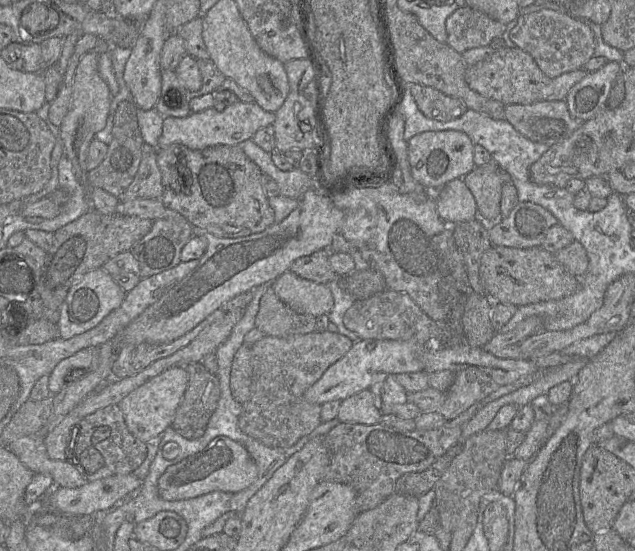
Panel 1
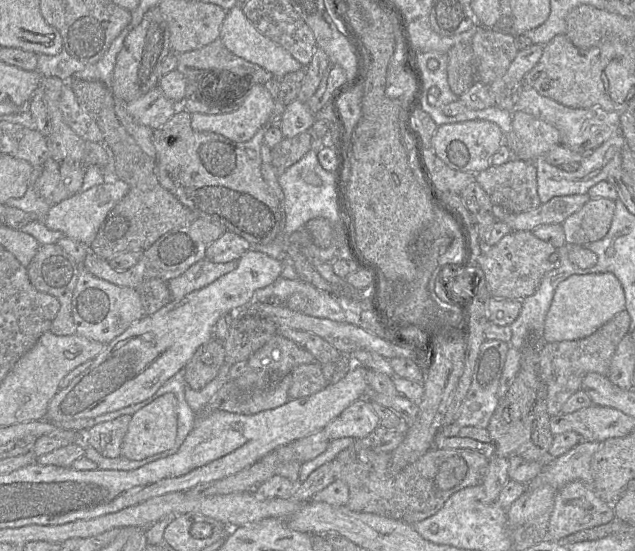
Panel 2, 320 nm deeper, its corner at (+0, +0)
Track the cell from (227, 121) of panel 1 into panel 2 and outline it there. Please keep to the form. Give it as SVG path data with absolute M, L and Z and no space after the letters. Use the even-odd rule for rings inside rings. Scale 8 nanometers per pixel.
M261 84L253 85L241 106L227 114L191 114L191 127L197 132L212 132L234 142L247 142L271 118L275 100Z

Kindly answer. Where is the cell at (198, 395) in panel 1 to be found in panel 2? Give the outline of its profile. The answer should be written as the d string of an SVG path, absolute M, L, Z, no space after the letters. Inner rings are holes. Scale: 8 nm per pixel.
M213 337L195 352L185 366L185 382L192 390L199 391L210 383L226 362L223 342Z

